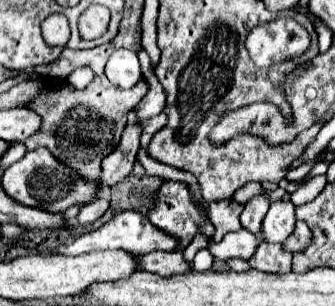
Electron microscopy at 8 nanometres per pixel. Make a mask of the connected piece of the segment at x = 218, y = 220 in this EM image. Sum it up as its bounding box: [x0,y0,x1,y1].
[206,199,242,241]

